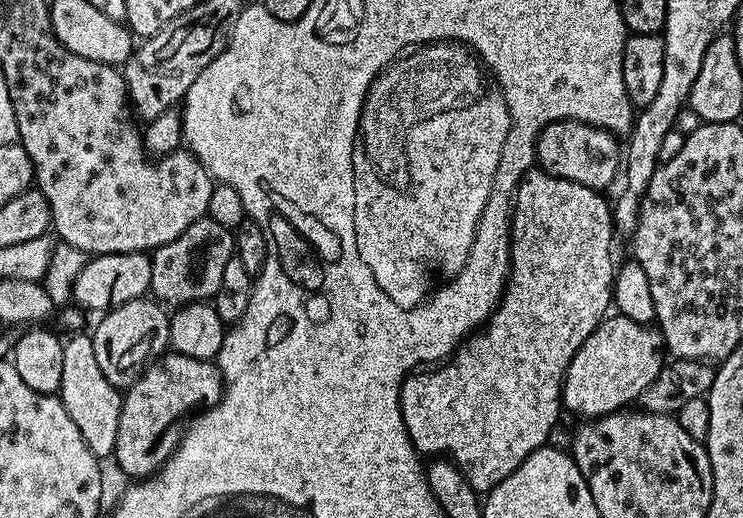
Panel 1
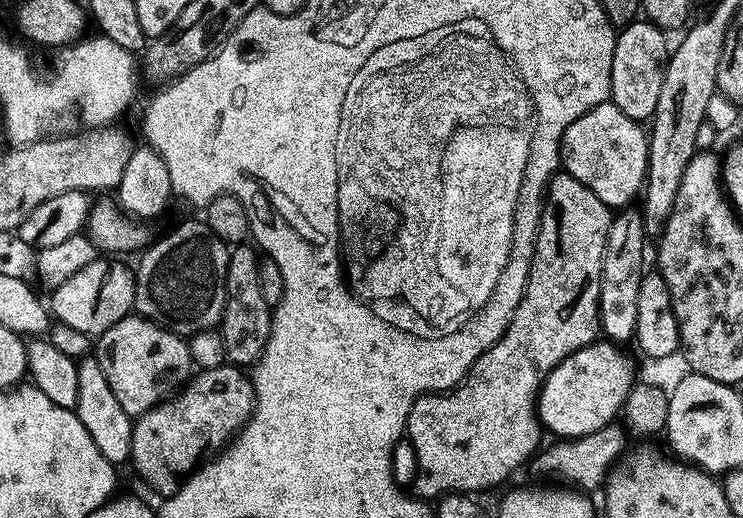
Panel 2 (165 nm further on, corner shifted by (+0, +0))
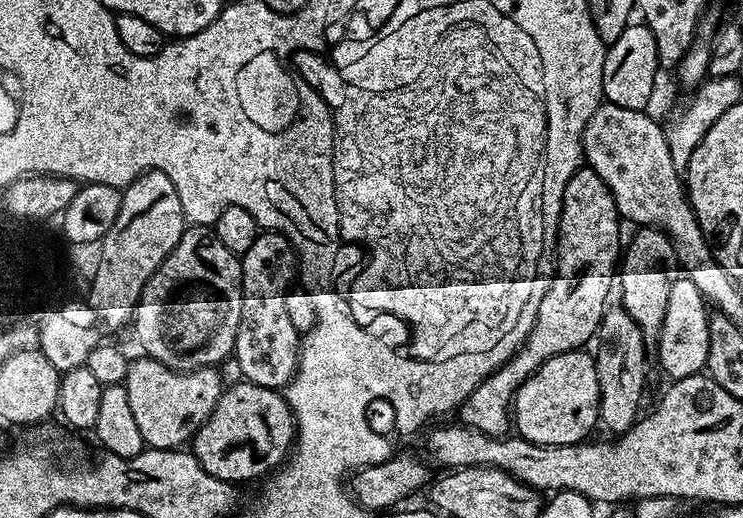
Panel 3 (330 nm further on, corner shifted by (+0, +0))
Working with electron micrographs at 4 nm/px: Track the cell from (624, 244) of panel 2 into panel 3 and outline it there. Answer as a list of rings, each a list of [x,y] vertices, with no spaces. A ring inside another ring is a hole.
[[[613,306],[605,307],[604,316],[600,320],[600,326],[596,330],[594,337],[594,359],[596,362],[596,369],[598,370],[598,390],[600,391],[600,418],[598,421],[599,427],[602,429],[605,428],[608,432],[614,432],[612,434],[623,434],[636,423],[638,417],[641,415],[642,409],[640,409],[640,403],[644,400],[644,383],[648,380],[648,356],[650,360],[650,352],[646,347],[644,342],[644,335],[640,330],[638,330],[638,324],[634,322],[634,318],[630,318],[630,314],[626,314],[626,310],[623,306]]]

